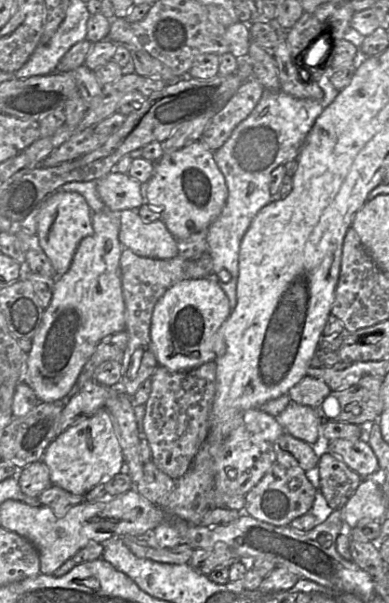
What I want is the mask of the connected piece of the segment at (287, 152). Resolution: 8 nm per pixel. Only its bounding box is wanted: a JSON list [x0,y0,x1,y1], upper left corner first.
[207,90,326,311]

